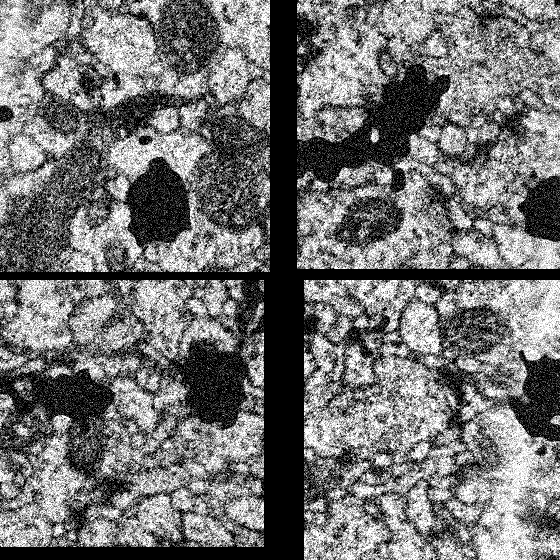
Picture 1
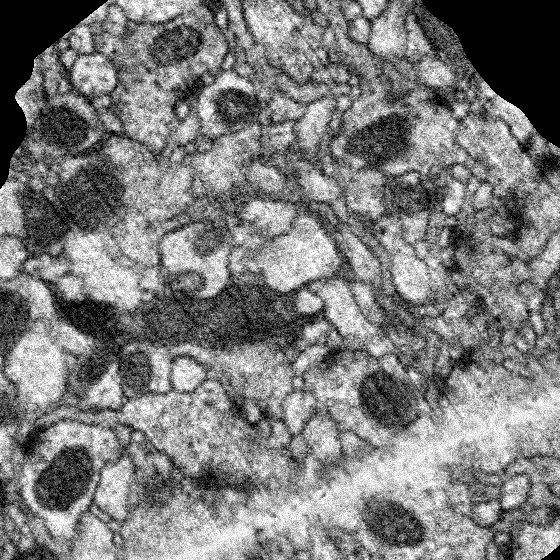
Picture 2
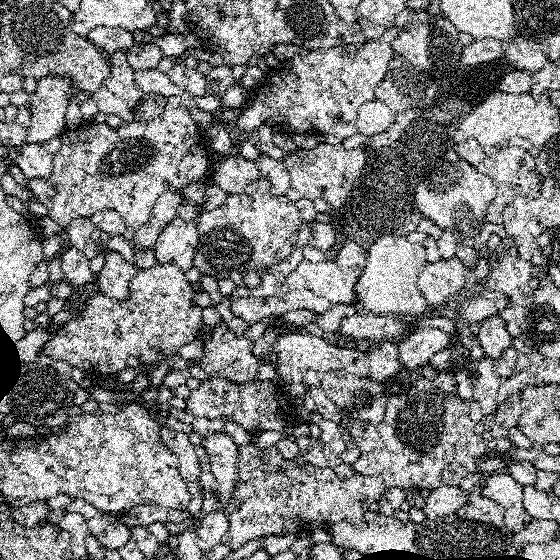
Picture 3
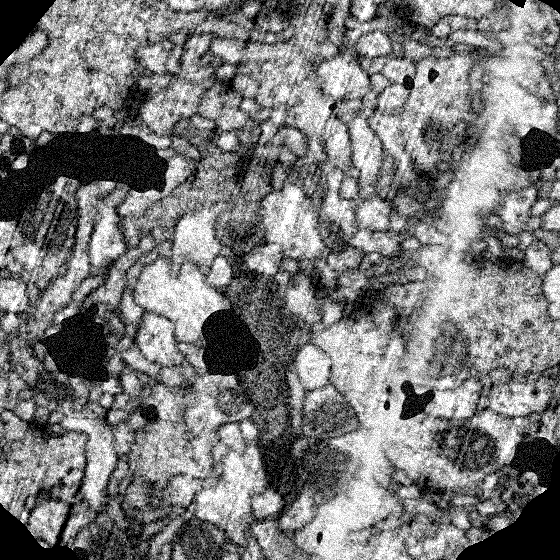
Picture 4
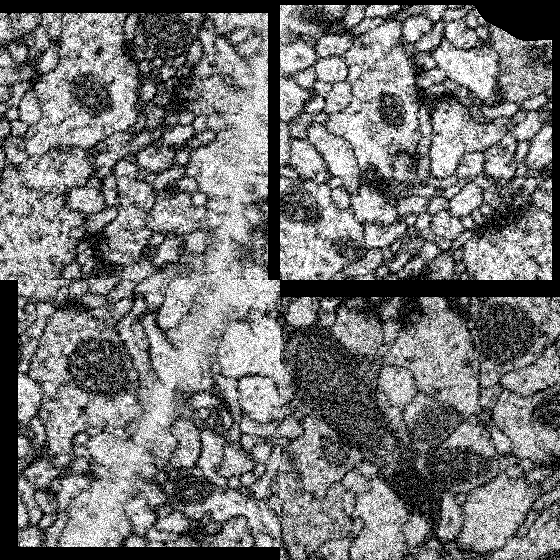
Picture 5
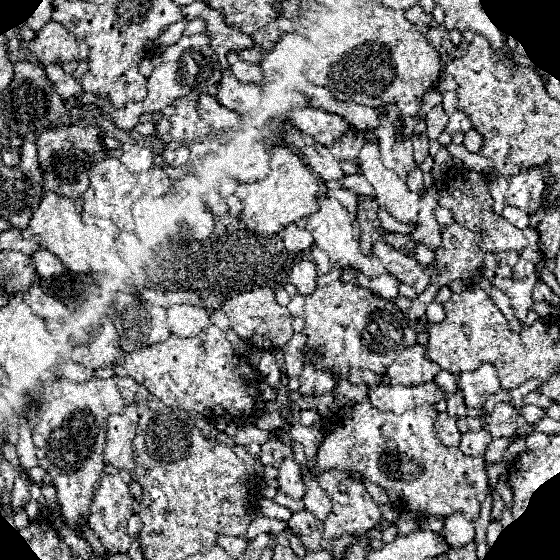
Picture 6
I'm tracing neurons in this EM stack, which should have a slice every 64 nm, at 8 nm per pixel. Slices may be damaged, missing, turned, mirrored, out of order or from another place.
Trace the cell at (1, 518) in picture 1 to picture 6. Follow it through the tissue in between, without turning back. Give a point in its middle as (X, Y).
(522, 125)

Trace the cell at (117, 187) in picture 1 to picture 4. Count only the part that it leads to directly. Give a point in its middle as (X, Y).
(229, 435)

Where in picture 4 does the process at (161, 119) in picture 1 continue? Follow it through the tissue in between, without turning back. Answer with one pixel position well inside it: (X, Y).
(266, 505)

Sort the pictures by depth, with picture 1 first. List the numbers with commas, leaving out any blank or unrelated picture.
1, 2, 3, 6, 5, 4

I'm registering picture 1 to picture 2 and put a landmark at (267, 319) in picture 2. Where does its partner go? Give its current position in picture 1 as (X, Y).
(20, 251)

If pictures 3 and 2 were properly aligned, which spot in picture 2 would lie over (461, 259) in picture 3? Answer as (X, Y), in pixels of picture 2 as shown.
(237, 215)

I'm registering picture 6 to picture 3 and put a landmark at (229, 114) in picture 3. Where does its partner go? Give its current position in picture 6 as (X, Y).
(288, 424)

